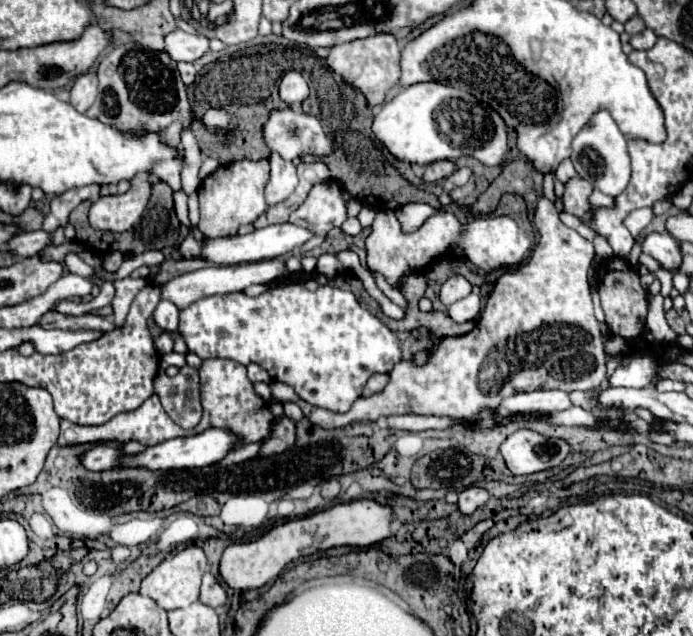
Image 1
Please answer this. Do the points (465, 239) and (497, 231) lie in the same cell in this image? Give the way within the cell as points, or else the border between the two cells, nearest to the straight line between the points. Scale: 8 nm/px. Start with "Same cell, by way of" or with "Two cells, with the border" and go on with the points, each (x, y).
Same cell, by way of (481, 238)

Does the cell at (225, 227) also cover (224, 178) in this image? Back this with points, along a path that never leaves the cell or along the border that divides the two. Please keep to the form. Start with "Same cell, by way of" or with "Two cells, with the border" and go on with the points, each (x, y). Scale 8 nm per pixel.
Same cell, by way of (220, 203)

